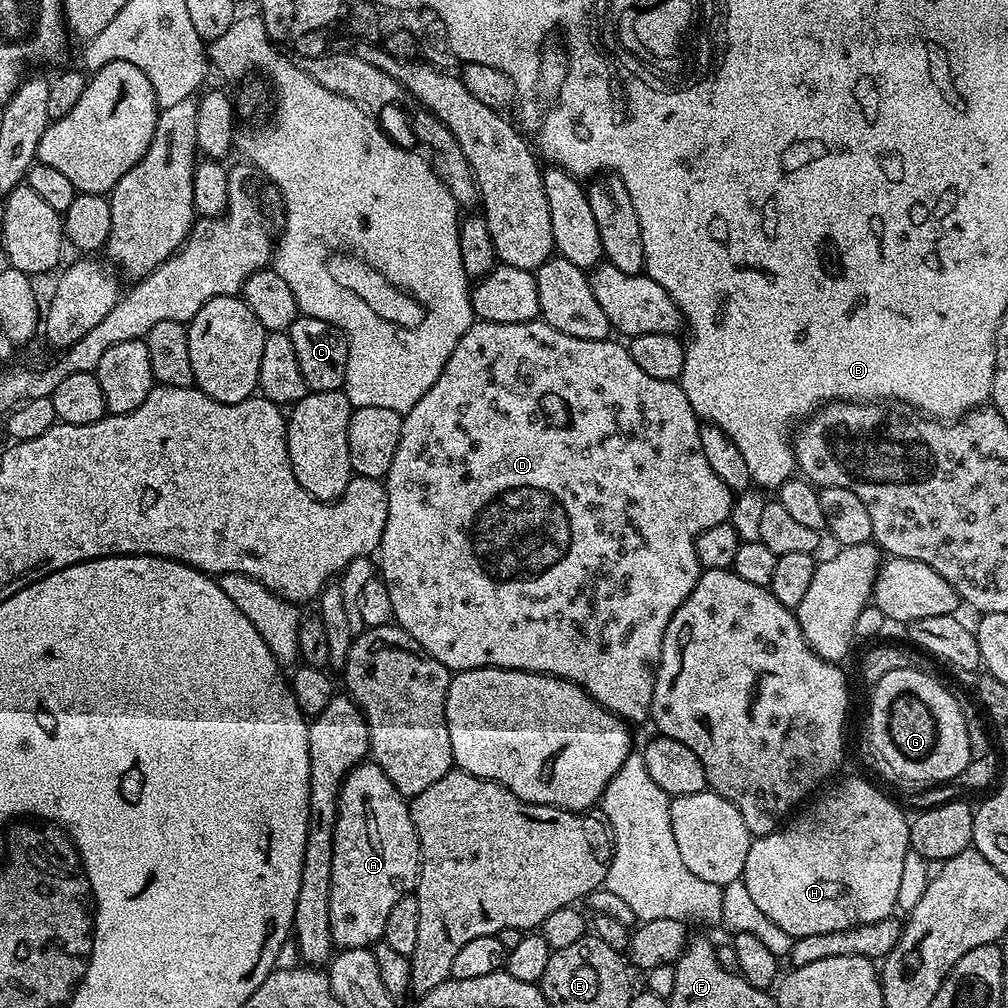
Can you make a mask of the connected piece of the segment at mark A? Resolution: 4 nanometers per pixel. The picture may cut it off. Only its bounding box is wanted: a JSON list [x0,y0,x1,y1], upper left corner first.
[330,762,420,949]

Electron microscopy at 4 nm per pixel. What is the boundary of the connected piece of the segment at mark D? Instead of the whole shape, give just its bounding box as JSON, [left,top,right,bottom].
[378,319,734,725]

